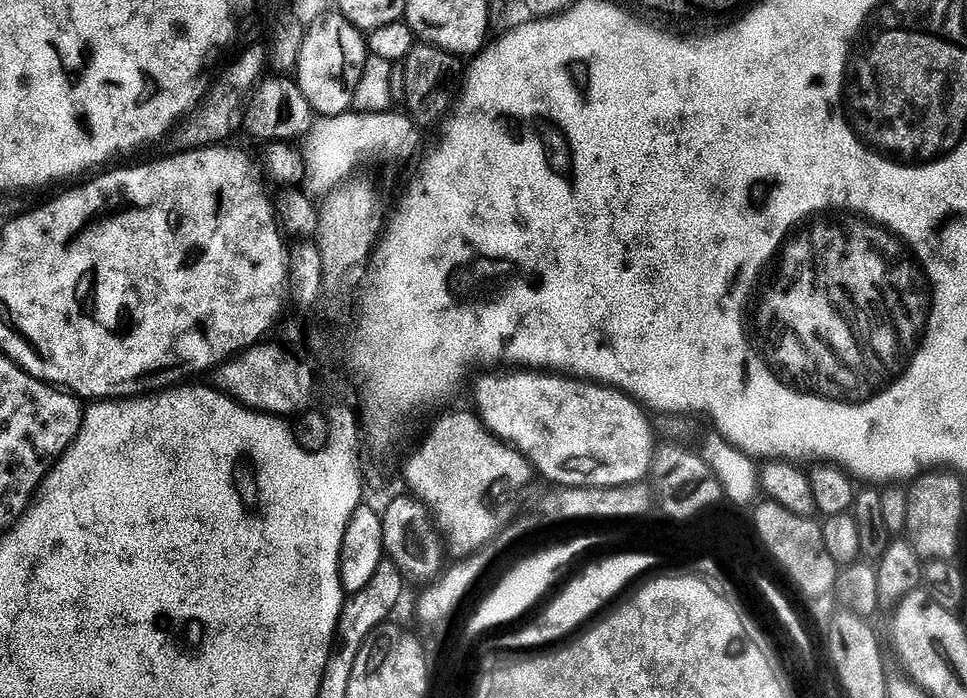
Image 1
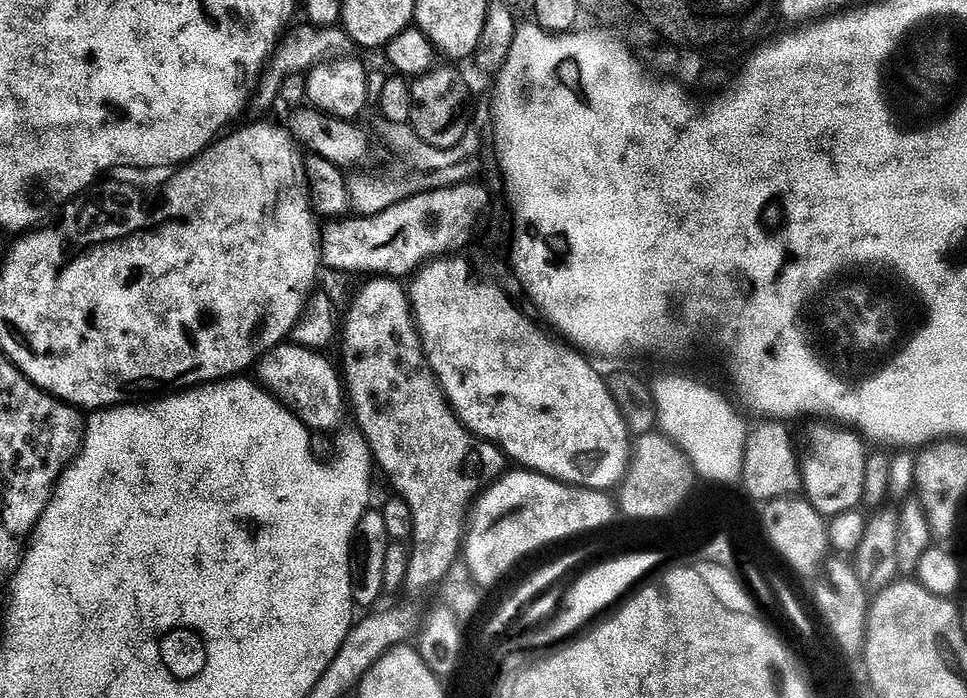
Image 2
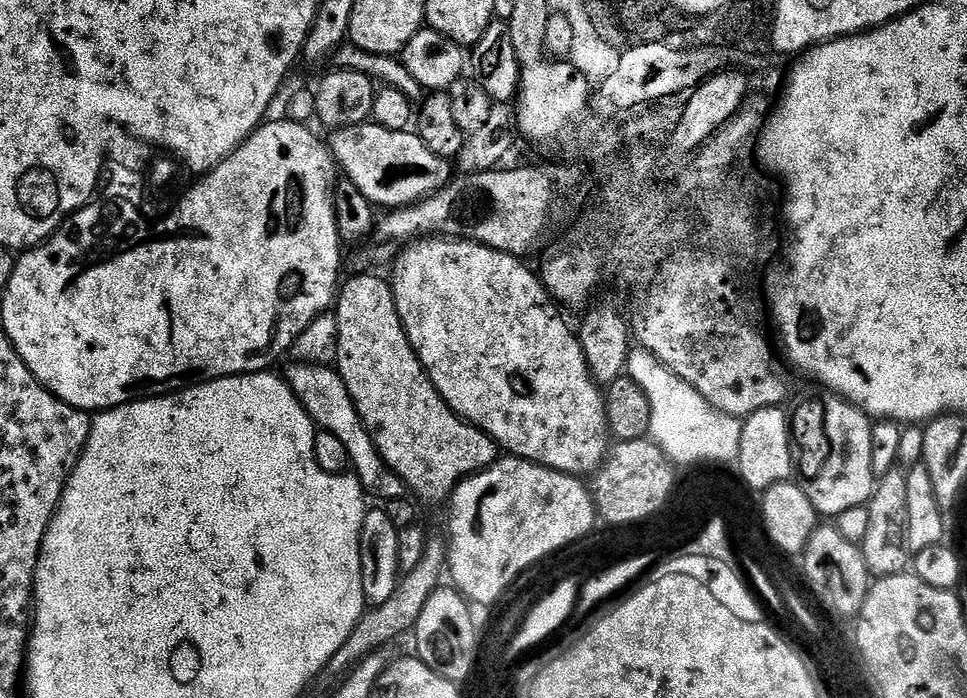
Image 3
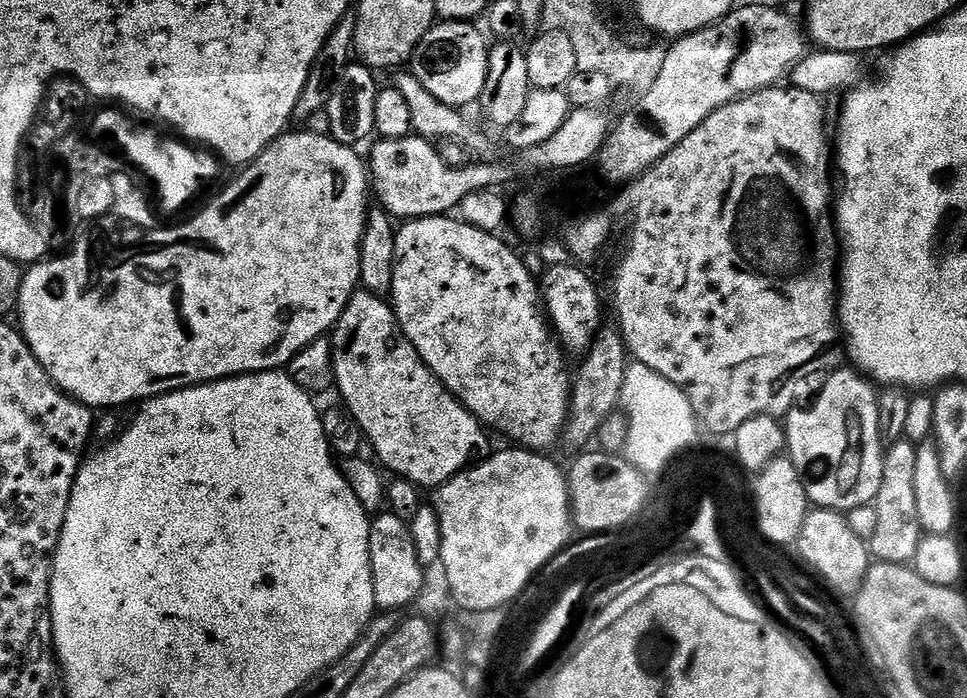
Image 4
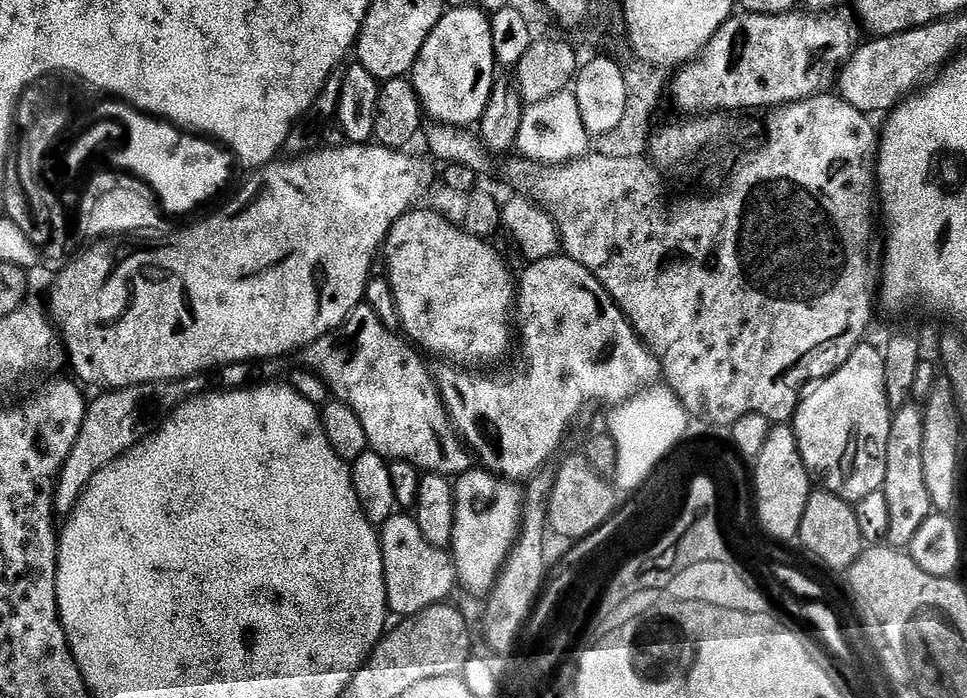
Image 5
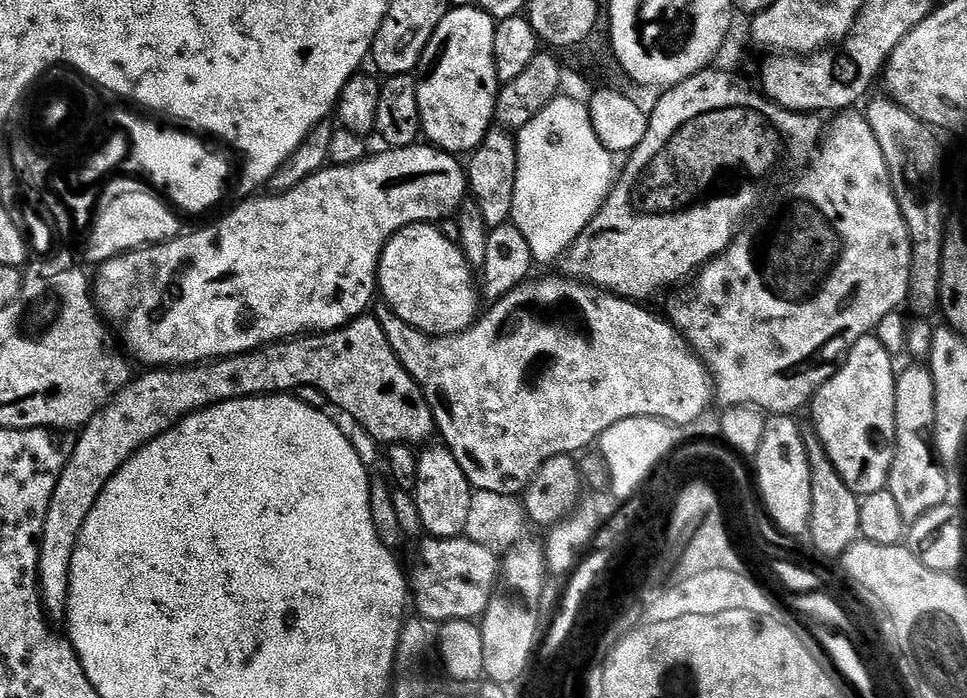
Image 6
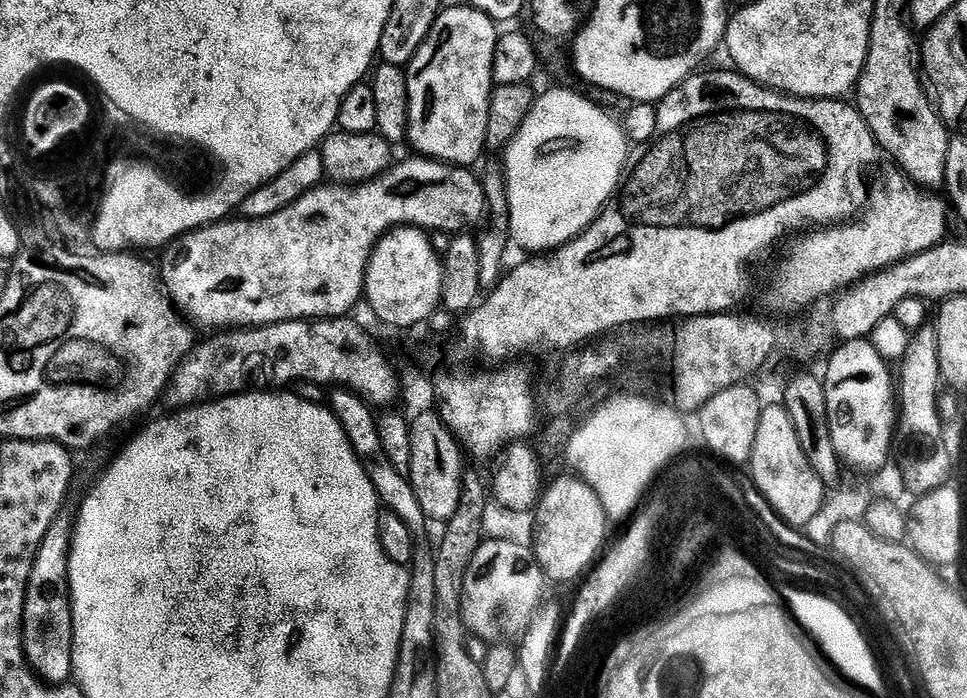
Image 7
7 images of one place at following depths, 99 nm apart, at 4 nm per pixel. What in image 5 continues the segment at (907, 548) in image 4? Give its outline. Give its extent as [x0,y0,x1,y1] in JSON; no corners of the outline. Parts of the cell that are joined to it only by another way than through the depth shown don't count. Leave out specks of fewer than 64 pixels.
[882,402,934,550]

